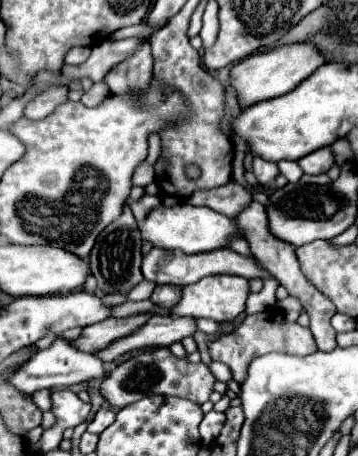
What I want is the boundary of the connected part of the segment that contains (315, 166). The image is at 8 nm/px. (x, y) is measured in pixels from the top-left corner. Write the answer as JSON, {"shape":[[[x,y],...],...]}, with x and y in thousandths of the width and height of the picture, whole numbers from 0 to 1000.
{"shape":[[[891,325],[891,329],[858,338],[852,346],[830,351],[830,360],[846,368],[852,382],[902,382],[930,364],[930,355],[936,355],[936,346],[930,346],[925,325]]]}

